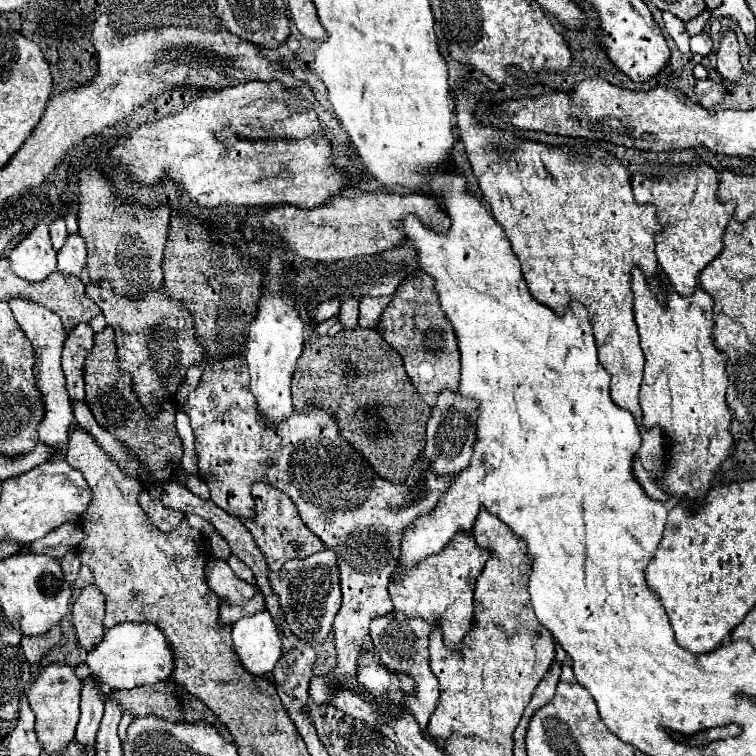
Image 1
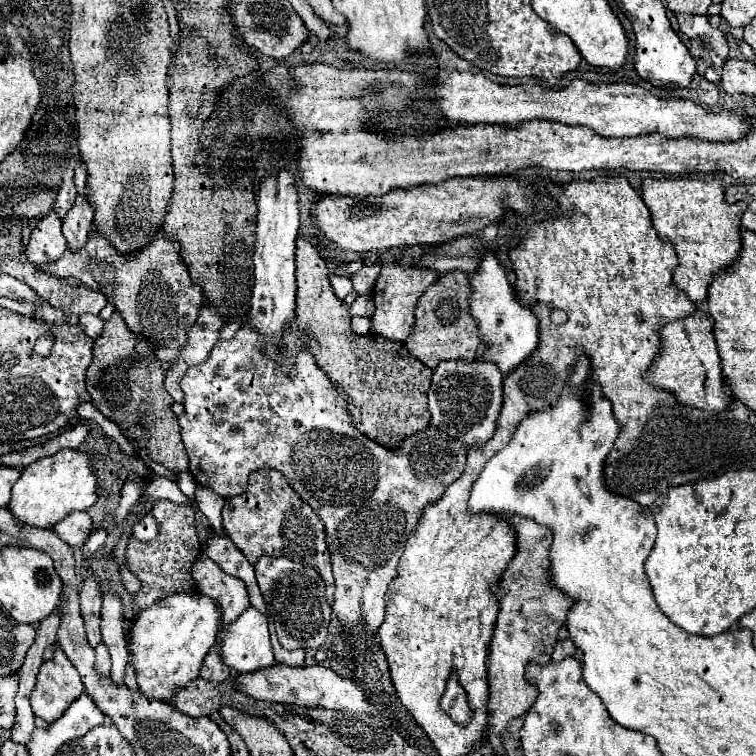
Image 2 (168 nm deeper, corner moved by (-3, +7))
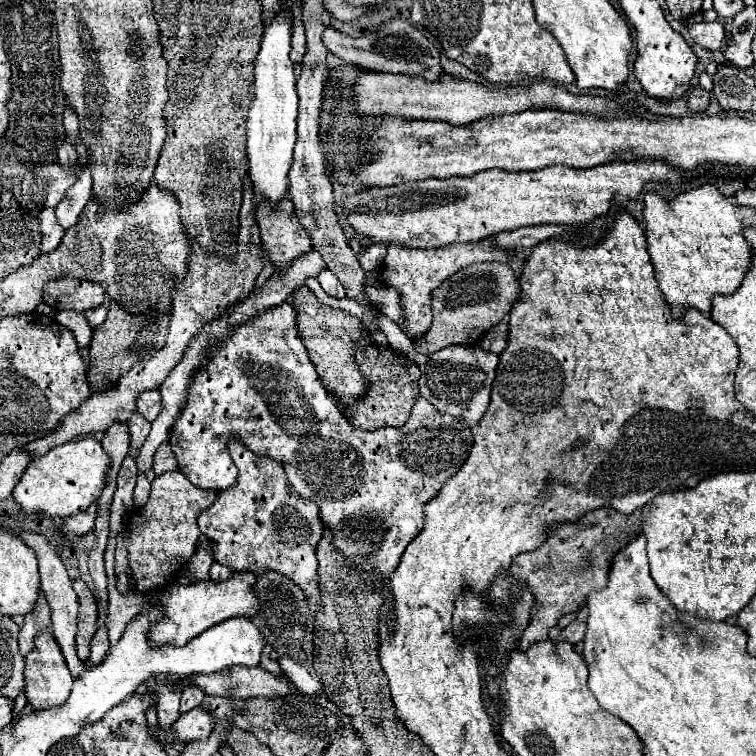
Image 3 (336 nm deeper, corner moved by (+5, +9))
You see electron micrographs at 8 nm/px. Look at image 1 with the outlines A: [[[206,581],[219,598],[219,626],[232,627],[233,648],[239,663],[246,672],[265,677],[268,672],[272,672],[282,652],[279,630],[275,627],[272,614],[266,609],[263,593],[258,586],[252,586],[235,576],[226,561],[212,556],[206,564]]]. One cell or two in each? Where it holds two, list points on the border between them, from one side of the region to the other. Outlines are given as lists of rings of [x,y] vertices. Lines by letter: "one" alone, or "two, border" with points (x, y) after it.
A: two, border (265, 609), (241, 617), (232, 627)

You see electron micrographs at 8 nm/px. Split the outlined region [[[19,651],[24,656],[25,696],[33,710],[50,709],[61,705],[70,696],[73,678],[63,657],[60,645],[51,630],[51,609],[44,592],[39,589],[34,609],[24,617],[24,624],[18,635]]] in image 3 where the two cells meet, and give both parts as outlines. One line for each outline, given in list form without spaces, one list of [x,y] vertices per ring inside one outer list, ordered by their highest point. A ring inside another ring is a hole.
[[[39,589],[34,609],[25,615],[24,624],[20,627],[18,643],[22,656],[26,656],[33,649],[34,636],[46,628],[51,628],[51,609],[44,592]]]
[[[51,628],[43,629],[39,635],[34,636],[34,647],[24,656],[24,660],[25,696],[33,710],[50,709],[68,699],[73,686],[73,678]]]

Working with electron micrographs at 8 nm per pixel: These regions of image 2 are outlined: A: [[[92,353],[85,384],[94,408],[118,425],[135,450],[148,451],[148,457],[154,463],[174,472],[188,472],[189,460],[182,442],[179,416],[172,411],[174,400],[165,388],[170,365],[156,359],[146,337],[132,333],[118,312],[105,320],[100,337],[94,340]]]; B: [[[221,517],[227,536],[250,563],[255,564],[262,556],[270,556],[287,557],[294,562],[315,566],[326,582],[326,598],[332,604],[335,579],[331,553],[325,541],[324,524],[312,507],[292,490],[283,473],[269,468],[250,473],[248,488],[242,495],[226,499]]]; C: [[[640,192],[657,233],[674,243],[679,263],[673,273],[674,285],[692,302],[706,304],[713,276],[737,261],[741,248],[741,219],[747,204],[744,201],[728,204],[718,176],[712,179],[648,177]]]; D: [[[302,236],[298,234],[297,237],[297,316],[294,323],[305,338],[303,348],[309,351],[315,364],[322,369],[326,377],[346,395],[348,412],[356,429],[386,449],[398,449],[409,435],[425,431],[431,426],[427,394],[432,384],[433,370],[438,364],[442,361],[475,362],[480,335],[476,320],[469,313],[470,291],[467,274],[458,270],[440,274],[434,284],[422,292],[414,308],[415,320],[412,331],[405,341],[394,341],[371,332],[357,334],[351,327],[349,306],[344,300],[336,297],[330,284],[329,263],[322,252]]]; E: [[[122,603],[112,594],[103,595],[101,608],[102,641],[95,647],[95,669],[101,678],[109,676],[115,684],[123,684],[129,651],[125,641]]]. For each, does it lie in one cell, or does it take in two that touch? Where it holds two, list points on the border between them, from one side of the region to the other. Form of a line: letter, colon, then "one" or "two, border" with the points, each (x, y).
A: one
B: one
C: one
D: two, border (403, 342), (411, 354), (432, 370)
E: two, border (103, 643), (110, 657), (109, 675)

